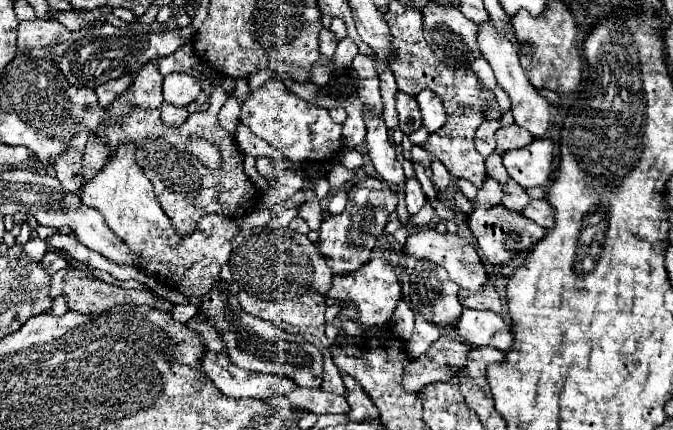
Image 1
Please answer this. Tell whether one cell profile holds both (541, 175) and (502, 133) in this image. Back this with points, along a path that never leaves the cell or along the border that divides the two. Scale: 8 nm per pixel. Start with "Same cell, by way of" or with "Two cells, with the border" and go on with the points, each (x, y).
Two cells, with the border (502, 155), (505, 152), (512, 151), (514, 149), (526, 148), (529, 144), (531, 144), (531, 142), (534, 139)

